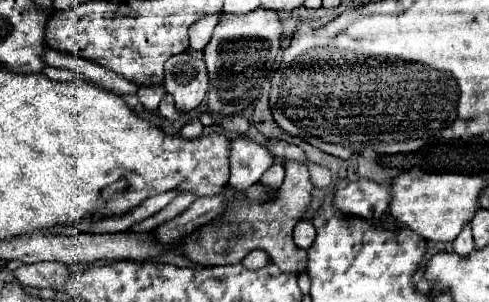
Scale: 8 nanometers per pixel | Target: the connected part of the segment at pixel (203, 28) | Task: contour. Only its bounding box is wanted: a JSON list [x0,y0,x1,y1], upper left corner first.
[190,16,218,50]

